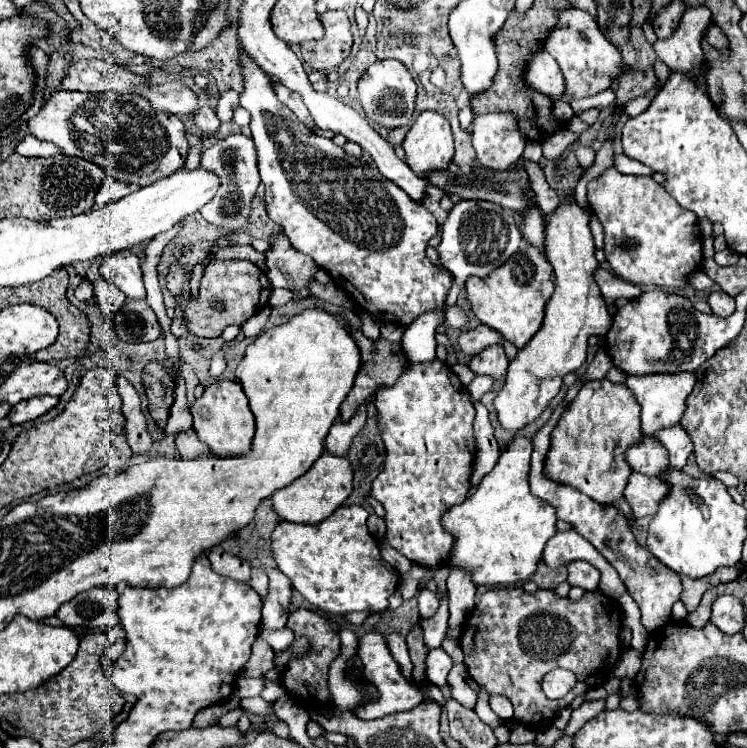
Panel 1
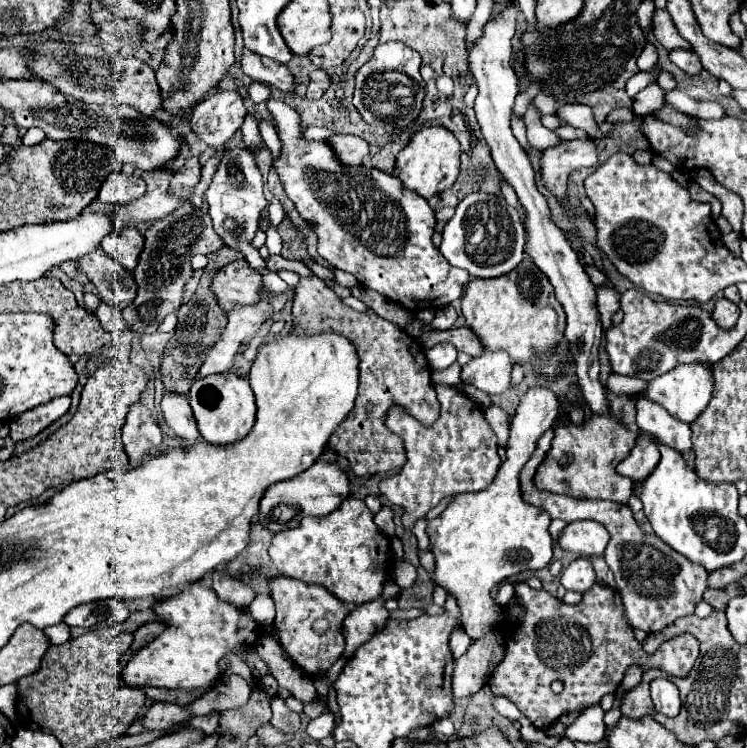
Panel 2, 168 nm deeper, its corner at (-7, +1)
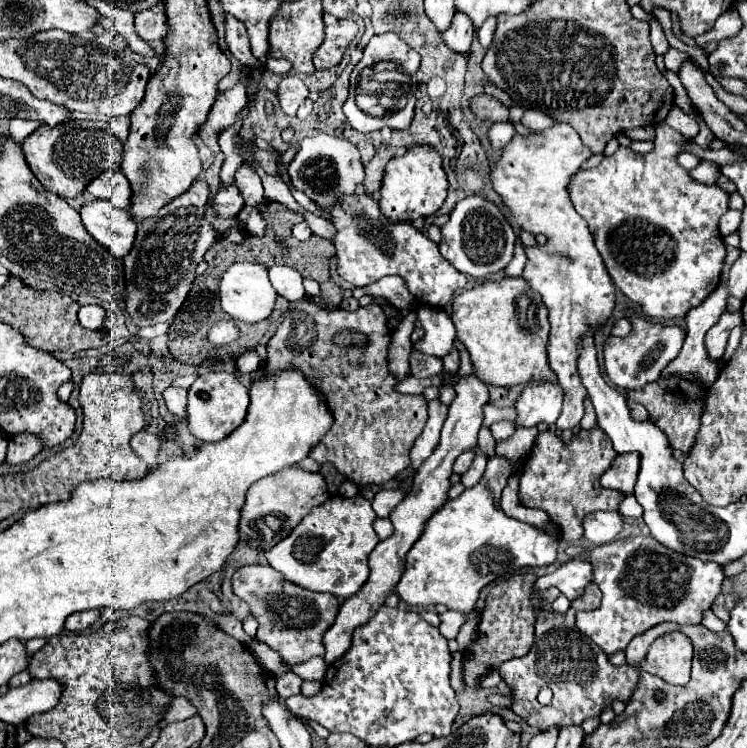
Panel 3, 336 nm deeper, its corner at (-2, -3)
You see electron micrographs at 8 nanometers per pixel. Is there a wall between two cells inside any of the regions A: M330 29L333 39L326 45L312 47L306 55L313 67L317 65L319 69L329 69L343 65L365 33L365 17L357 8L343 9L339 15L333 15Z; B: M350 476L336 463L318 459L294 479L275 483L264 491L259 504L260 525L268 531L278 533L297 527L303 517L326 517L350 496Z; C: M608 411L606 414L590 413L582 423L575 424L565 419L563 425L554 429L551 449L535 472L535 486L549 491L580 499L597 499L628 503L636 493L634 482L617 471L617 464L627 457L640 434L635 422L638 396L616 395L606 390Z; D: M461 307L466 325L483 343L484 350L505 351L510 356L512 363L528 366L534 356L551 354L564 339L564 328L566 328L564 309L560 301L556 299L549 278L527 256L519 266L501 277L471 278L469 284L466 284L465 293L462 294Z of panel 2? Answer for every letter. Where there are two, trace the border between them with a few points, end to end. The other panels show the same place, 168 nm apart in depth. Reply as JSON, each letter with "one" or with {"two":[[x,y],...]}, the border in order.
{"A":"one","B":"one","C":"one","D":"one"}

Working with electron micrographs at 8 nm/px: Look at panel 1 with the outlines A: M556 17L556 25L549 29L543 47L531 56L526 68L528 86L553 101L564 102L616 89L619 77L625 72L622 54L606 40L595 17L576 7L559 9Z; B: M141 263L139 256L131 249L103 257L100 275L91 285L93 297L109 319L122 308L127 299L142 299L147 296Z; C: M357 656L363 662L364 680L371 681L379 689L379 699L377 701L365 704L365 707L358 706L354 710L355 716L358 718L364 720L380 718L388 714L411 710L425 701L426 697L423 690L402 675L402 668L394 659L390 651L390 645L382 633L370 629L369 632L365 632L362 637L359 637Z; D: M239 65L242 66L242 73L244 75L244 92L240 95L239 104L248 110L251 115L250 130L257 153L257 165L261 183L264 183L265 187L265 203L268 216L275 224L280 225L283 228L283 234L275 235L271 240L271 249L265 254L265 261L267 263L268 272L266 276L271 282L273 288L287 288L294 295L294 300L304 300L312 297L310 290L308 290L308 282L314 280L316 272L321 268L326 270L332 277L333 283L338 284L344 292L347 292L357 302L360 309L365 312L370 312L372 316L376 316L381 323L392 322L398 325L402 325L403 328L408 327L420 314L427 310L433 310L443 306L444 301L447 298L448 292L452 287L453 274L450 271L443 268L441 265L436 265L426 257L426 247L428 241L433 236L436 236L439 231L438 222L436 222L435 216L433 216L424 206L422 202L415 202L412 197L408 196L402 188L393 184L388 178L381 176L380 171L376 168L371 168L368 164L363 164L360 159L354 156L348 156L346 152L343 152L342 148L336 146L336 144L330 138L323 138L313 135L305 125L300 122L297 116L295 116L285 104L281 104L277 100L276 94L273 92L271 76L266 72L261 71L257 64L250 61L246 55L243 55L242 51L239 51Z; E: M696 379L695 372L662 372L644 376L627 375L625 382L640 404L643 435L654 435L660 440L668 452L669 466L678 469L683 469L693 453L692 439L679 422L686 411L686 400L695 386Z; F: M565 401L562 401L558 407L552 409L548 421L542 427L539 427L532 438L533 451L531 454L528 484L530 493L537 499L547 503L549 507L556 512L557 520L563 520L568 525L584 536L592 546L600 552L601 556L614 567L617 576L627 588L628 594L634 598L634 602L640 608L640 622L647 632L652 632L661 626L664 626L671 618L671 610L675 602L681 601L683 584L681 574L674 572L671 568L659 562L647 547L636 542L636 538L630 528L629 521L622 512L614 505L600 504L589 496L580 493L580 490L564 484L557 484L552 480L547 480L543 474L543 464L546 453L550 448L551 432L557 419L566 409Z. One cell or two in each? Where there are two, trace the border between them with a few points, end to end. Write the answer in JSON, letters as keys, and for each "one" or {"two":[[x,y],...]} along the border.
{"A":{"two":[[543,46],[559,66],[565,80],[566,87],[560,97],[561,99]]},"B":{"two":[[100,275],[102,274],[114,283],[126,299]]},"C":"one","D":{"two":[[283,232],[287,240],[294,247],[306,254],[320,268]]},"E":{"two":[[679,423],[656,428],[652,432],[653,434]]},"F":"one"}

